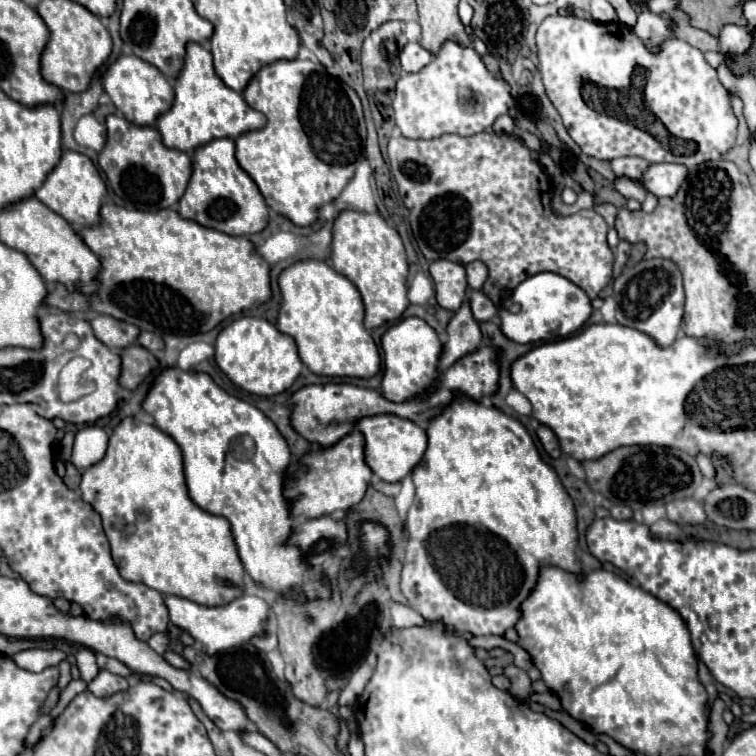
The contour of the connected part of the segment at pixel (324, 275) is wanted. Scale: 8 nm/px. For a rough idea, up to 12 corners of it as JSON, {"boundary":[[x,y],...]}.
{"boundary":[[323,261],[279,275],[277,327],[327,377],[381,371],[355,285]]}

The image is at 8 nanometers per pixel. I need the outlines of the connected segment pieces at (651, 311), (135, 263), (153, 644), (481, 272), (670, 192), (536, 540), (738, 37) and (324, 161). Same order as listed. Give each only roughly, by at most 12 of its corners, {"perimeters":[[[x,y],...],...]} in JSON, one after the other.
{"perimeters":[[[643,259],[613,283],[617,321],[669,347],[683,317],[671,259]],[[103,205],[87,299],[157,335],[197,335],[271,299],[249,237],[175,209]],[[153,635],[147,641],[159,655],[167,651],[167,635]],[[479,261],[467,263],[467,283],[479,291],[487,279],[487,267]],[[651,163],[643,187],[655,197],[673,197],[687,177],[677,163]],[[463,395],[413,471],[401,591],[505,635],[583,575],[529,431]],[[727,25],[719,33],[719,51],[739,53],[751,47],[751,33],[741,25]],[[275,61],[235,139],[265,203],[313,225],[367,127],[321,63]]]}

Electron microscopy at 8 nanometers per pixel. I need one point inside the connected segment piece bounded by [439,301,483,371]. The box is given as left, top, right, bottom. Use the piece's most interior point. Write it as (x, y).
(464, 334)

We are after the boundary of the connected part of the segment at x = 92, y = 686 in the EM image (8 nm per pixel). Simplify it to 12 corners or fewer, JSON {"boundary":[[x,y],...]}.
{"boundary":[[109,671],[87,685],[95,697],[127,691],[129,681]]}

